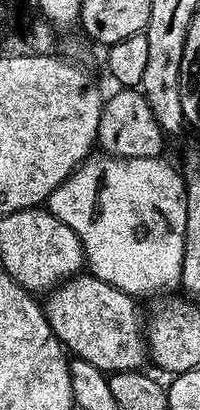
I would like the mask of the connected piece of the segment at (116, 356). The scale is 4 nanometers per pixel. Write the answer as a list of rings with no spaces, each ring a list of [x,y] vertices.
[[[82,272],[48,291],[43,309],[49,326],[62,346],[73,358],[87,360],[102,372],[141,370],[147,362],[147,347],[143,333],[143,318],[137,315],[134,295],[124,294],[107,284],[104,278],[95,278]]]

